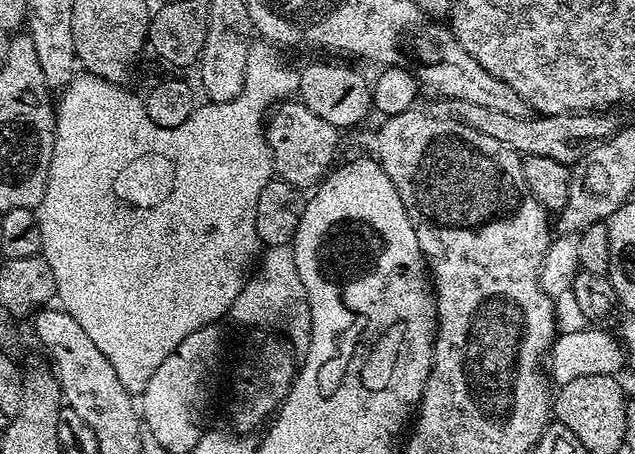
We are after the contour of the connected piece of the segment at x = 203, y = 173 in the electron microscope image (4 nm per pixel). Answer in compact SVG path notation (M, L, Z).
M256 40L248 47L246 56L246 80L242 92L229 102L209 101L208 106L197 105L190 120L178 124L178 128L162 128L146 116L143 97L138 93L131 94L123 85L108 82L98 75L87 72L77 73L76 77L64 87L55 107L56 139L52 149L52 159L48 169L48 183L39 206L35 207L36 219L42 232L40 249L42 257L50 264L50 272L54 272L56 281L55 297L60 298L59 305L94 340L95 346L102 351L102 356L114 364L114 372L118 372L118 380L122 380L122 388L133 396L138 396L146 388L150 376L154 371L190 336L190 332L198 332L198 328L219 323L220 317L227 315L248 280L258 262L258 255L262 250L262 243L256 227L256 213L258 212L258 196L262 196L262 188L273 181L272 153L266 133L266 112L272 107L291 99L300 89L300 70L288 62L280 59L275 45L267 40Z

